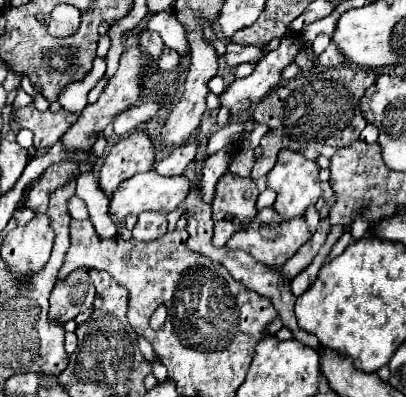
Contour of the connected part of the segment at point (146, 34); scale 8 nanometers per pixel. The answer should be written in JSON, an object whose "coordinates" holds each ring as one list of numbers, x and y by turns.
{"coordinates":[[146,29,146,31,142,31,140,35,138,35,138,39,140,39,140,47,148,53,148,55,152,55,152,59,154,59,154,63,156,63,156,59,158,59,158,55,160,55,160,51,162,51,162,39,160,39,160,35,156,33,156,31,150,31,150,29]]}

